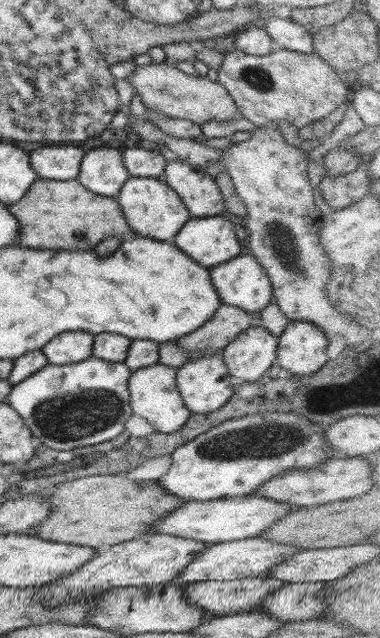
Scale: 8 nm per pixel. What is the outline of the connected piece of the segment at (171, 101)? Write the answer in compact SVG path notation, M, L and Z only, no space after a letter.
M166 61L137 66L128 80L132 87L135 87L145 108L157 111L165 117L188 119L199 125L209 121L231 121L232 118L241 117L229 90L221 83L209 80L205 76L191 77Z

